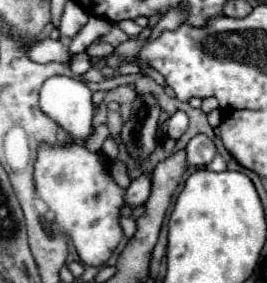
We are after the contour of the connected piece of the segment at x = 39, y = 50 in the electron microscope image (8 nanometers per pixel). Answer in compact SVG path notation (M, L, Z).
M43 39L43 41L27 45L27 57L35 63L51 63L51 61L61 63L71 59L71 55L67 53L67 45L63 45L61 41L51 41L51 39Z

